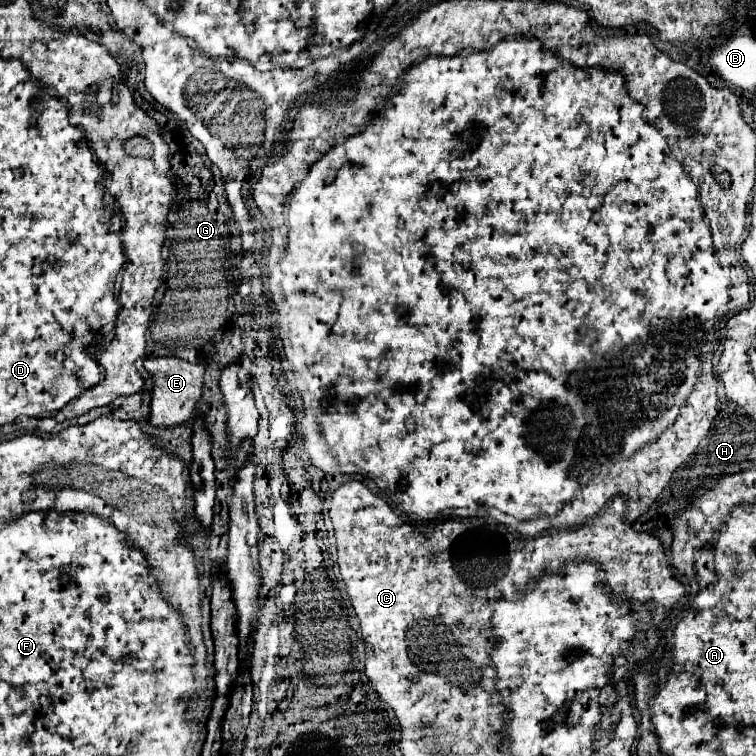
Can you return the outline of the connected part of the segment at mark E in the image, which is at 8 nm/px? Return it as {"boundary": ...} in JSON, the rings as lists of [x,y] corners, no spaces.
{"boundary":[[[152,358],[152,360],[144,360],[144,368],[154,378],[152,402],[150,402],[150,424],[160,428],[172,428],[192,420],[196,402],[200,400],[202,394],[204,364],[190,364],[180,358]]]}

